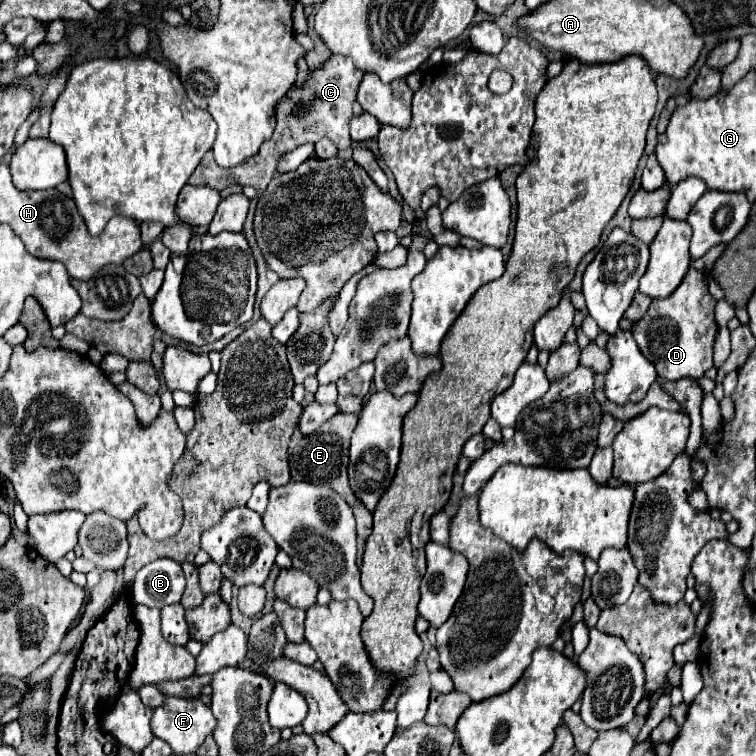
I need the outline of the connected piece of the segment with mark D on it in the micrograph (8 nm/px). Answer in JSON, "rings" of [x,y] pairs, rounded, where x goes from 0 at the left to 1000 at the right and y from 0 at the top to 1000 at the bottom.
{"rings":[[[913,354],[902,376],[881,394],[862,397],[857,413],[836,431],[836,444],[844,452],[849,468],[868,484],[870,500],[929,500],[942,484],[942,455],[950,439],[944,423],[947,397],[937,386],[934,362]]]}

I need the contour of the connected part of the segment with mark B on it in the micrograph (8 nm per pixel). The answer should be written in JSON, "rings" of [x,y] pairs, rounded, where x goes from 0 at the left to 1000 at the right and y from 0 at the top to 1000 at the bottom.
{"rings":[[[209,738],[193,746],[193,751],[180,759],[175,772],[175,788],[180,799],[217,804],[220,799],[238,796],[243,778],[246,765],[241,757],[241,746],[228,738]]]}

